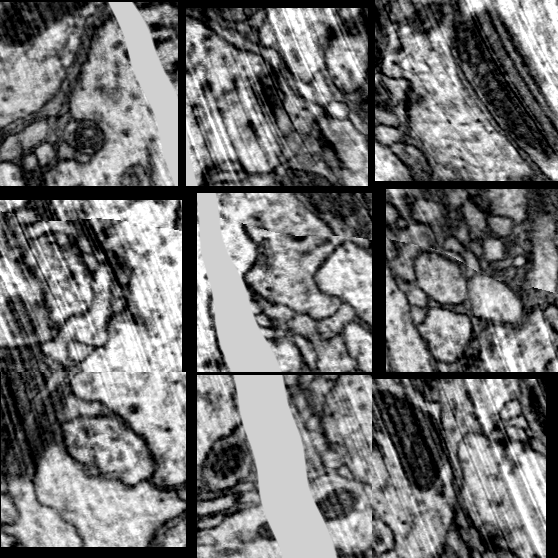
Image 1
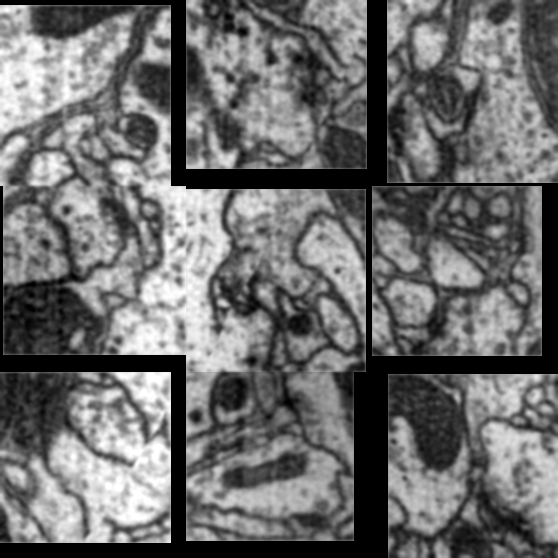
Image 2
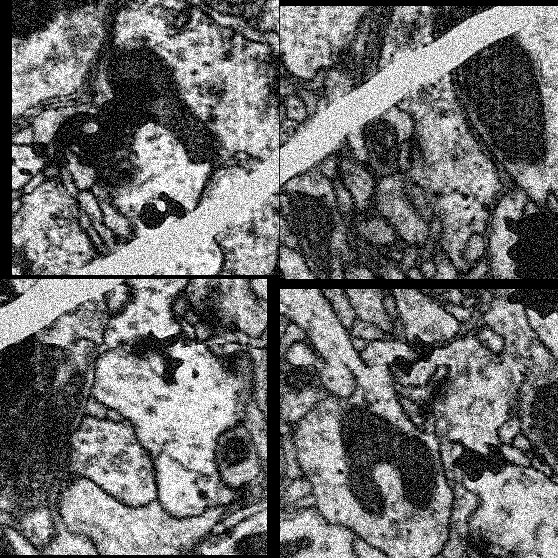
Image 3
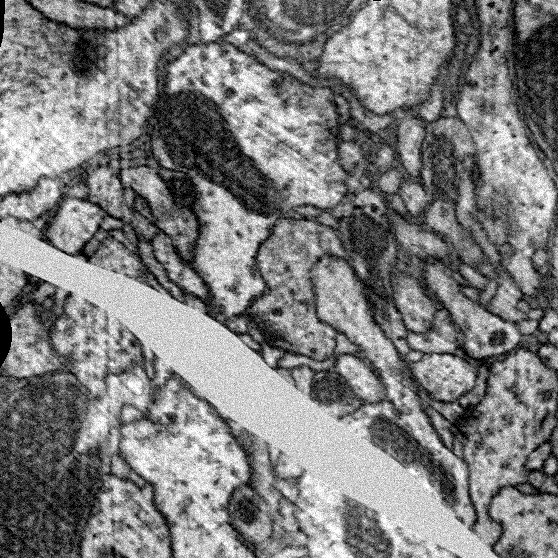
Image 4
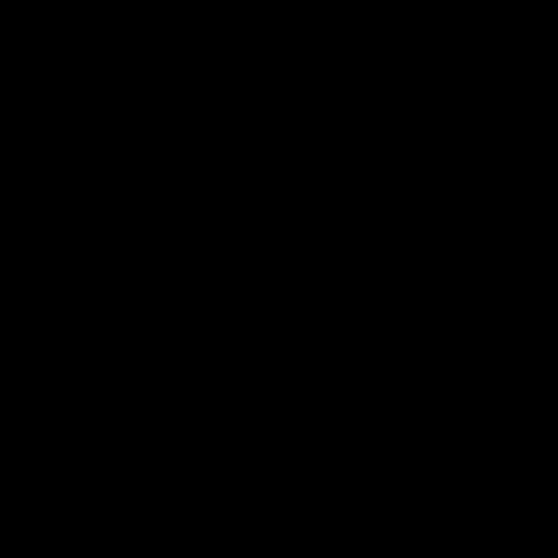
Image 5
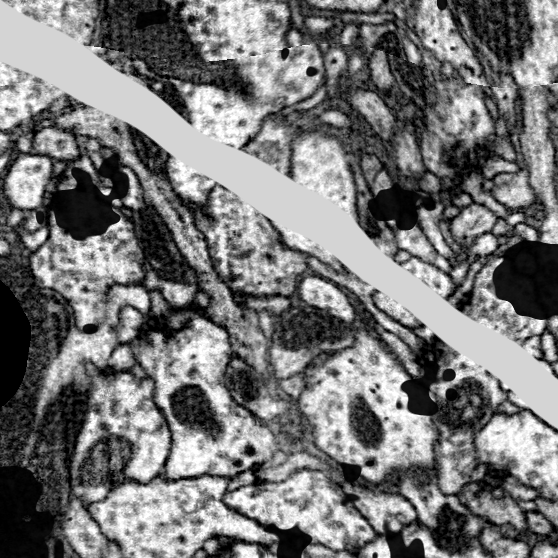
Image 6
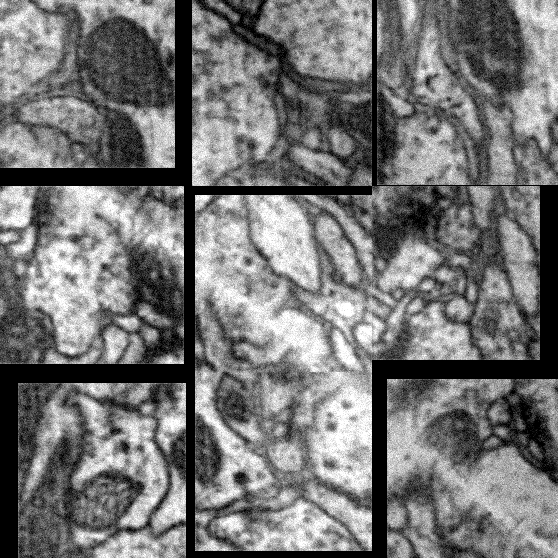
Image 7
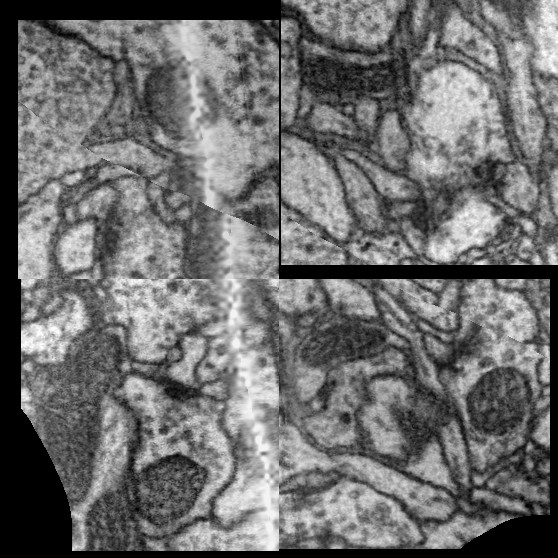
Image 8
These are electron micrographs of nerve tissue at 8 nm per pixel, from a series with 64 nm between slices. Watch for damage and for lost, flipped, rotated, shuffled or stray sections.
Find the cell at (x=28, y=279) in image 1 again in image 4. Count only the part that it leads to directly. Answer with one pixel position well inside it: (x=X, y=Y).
(x=24, y=349)

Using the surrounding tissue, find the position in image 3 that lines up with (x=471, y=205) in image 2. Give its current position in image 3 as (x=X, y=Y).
(x=442, y=252)

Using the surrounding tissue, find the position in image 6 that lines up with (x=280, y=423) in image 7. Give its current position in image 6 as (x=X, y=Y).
(x=288, y=394)

